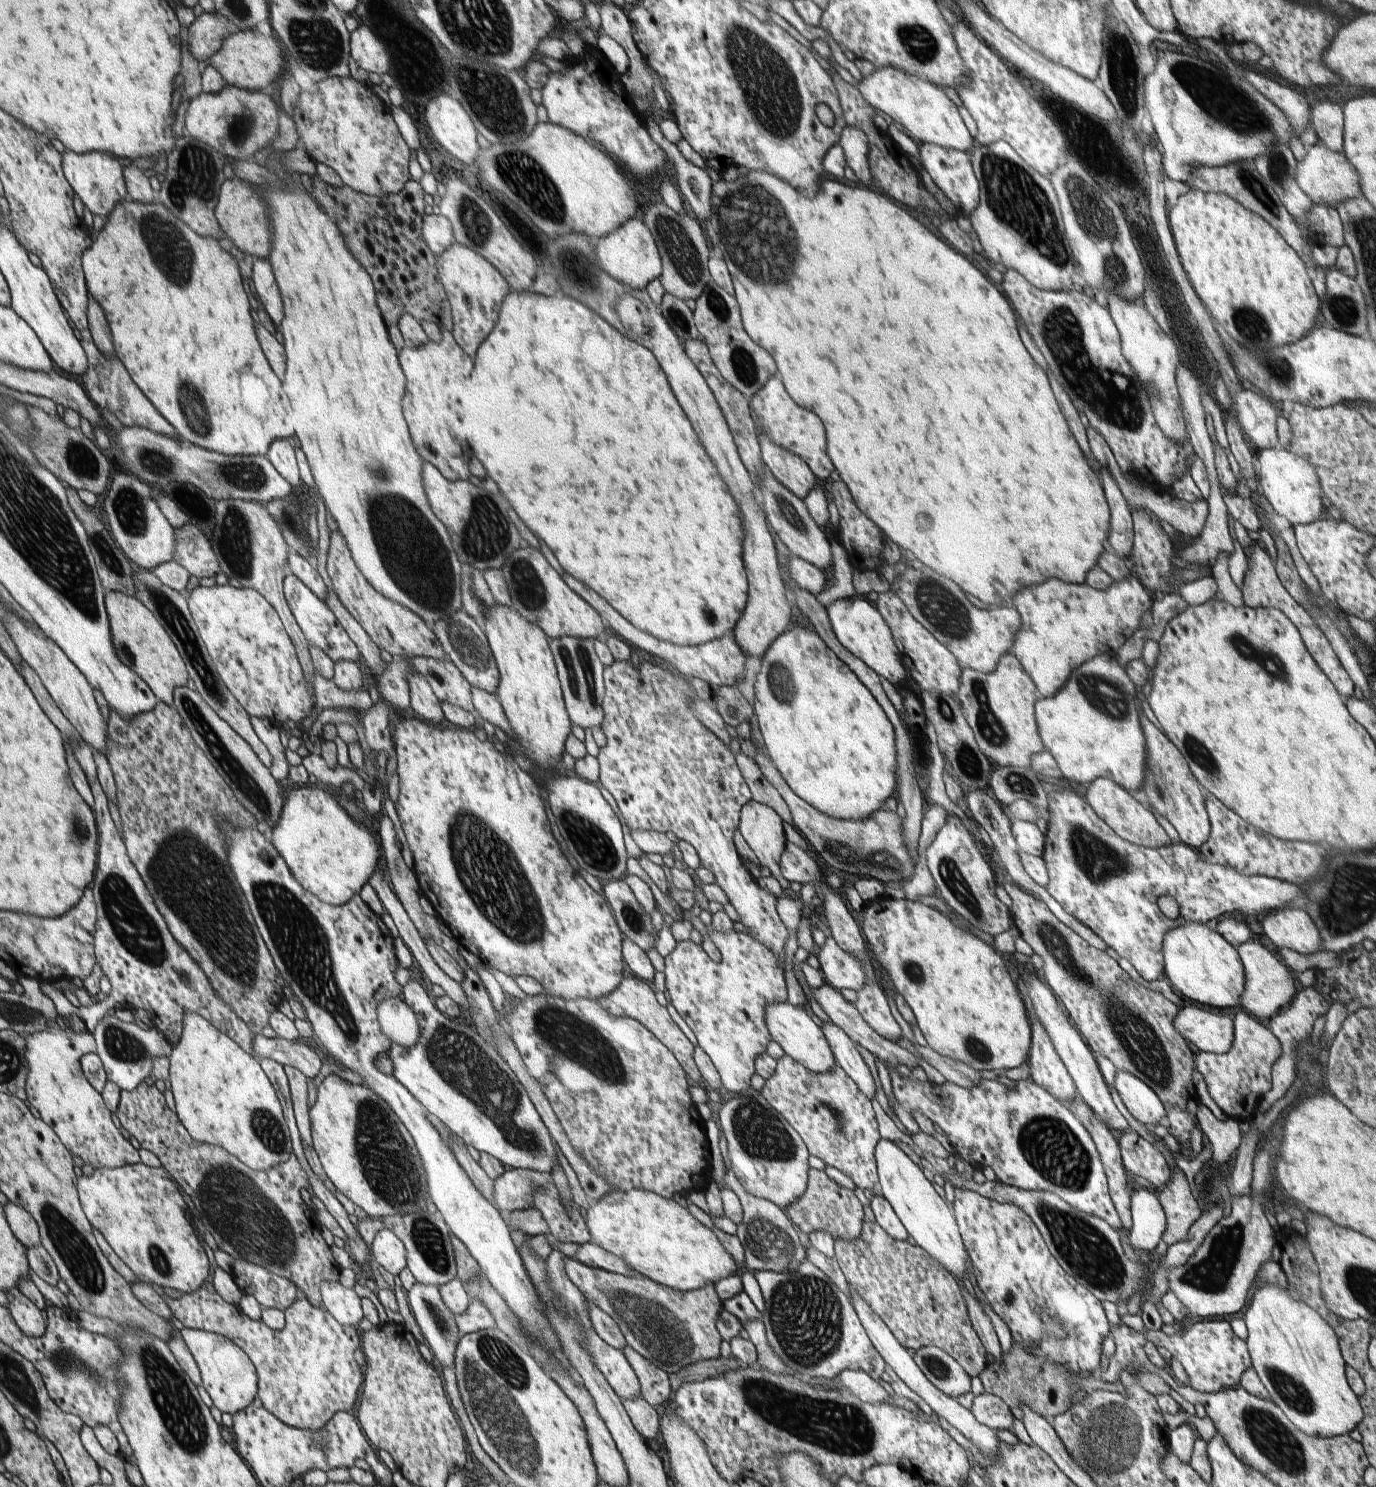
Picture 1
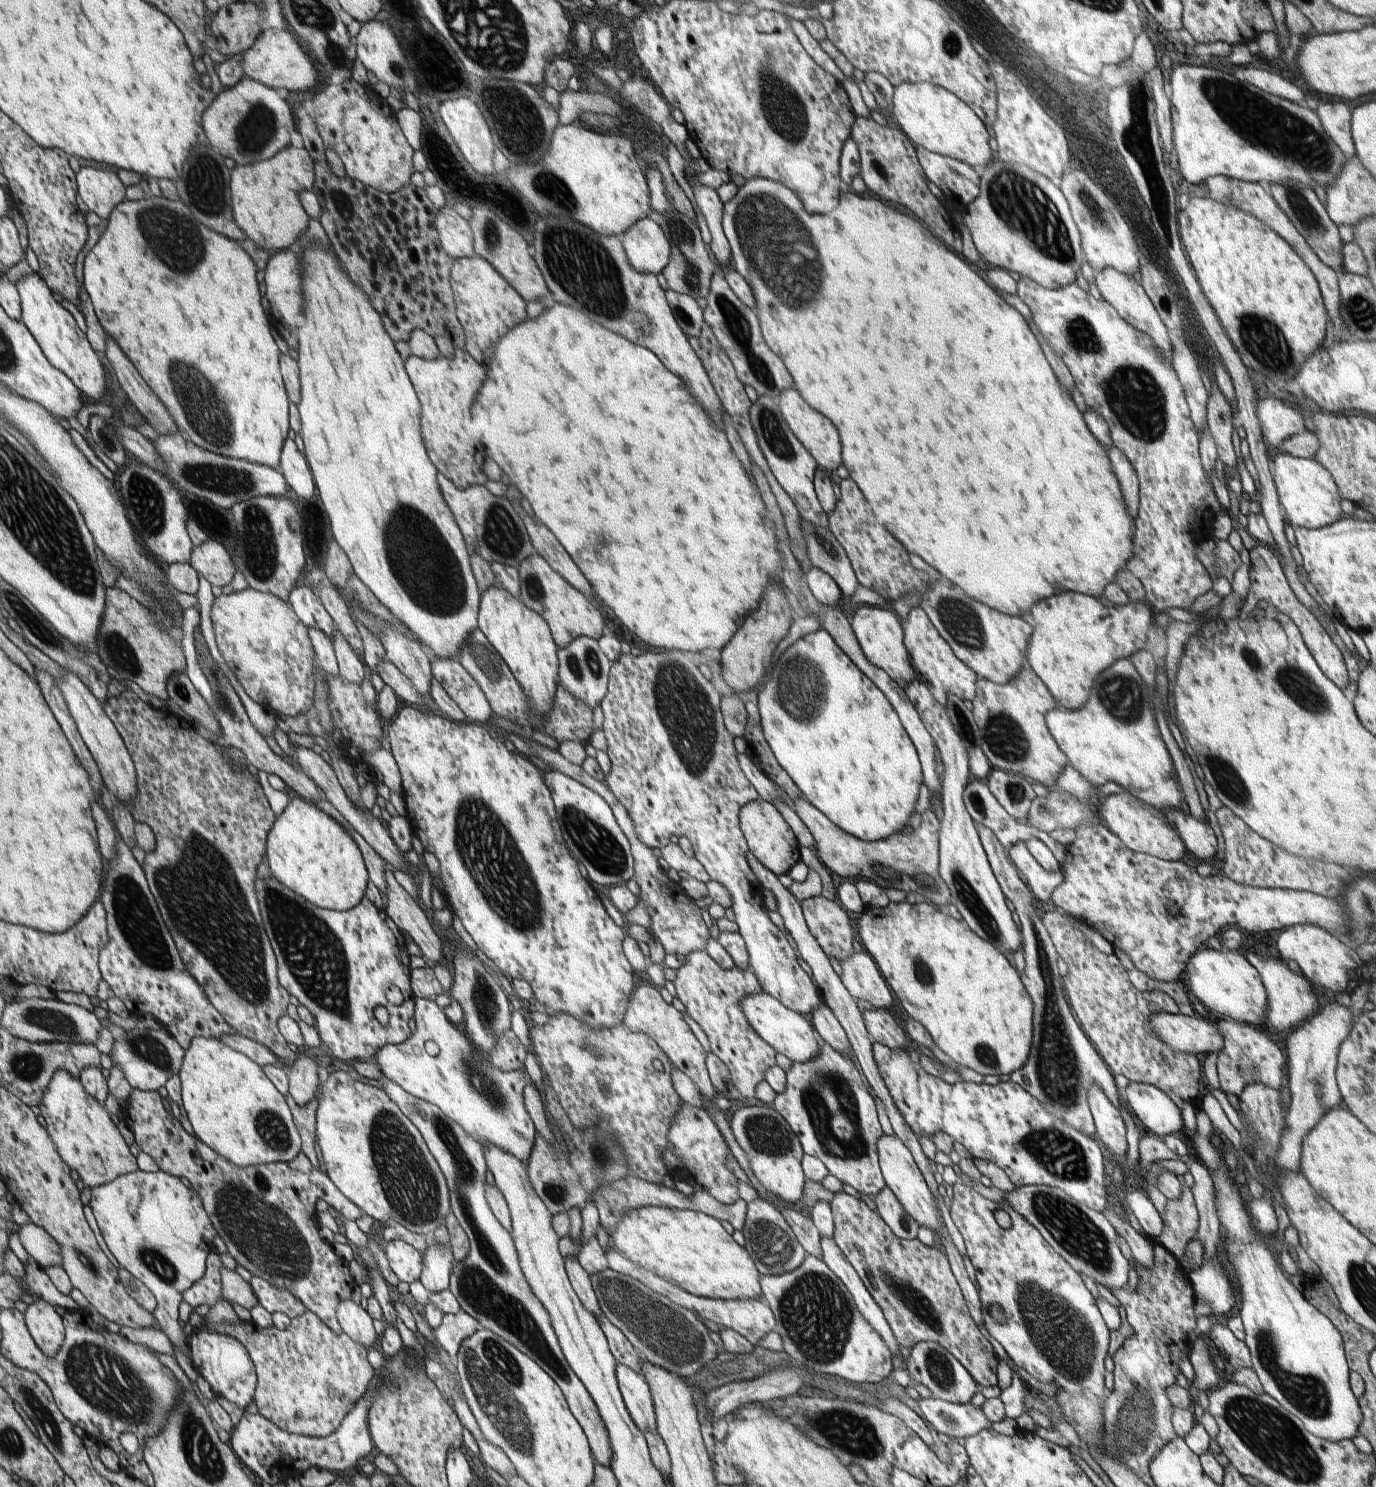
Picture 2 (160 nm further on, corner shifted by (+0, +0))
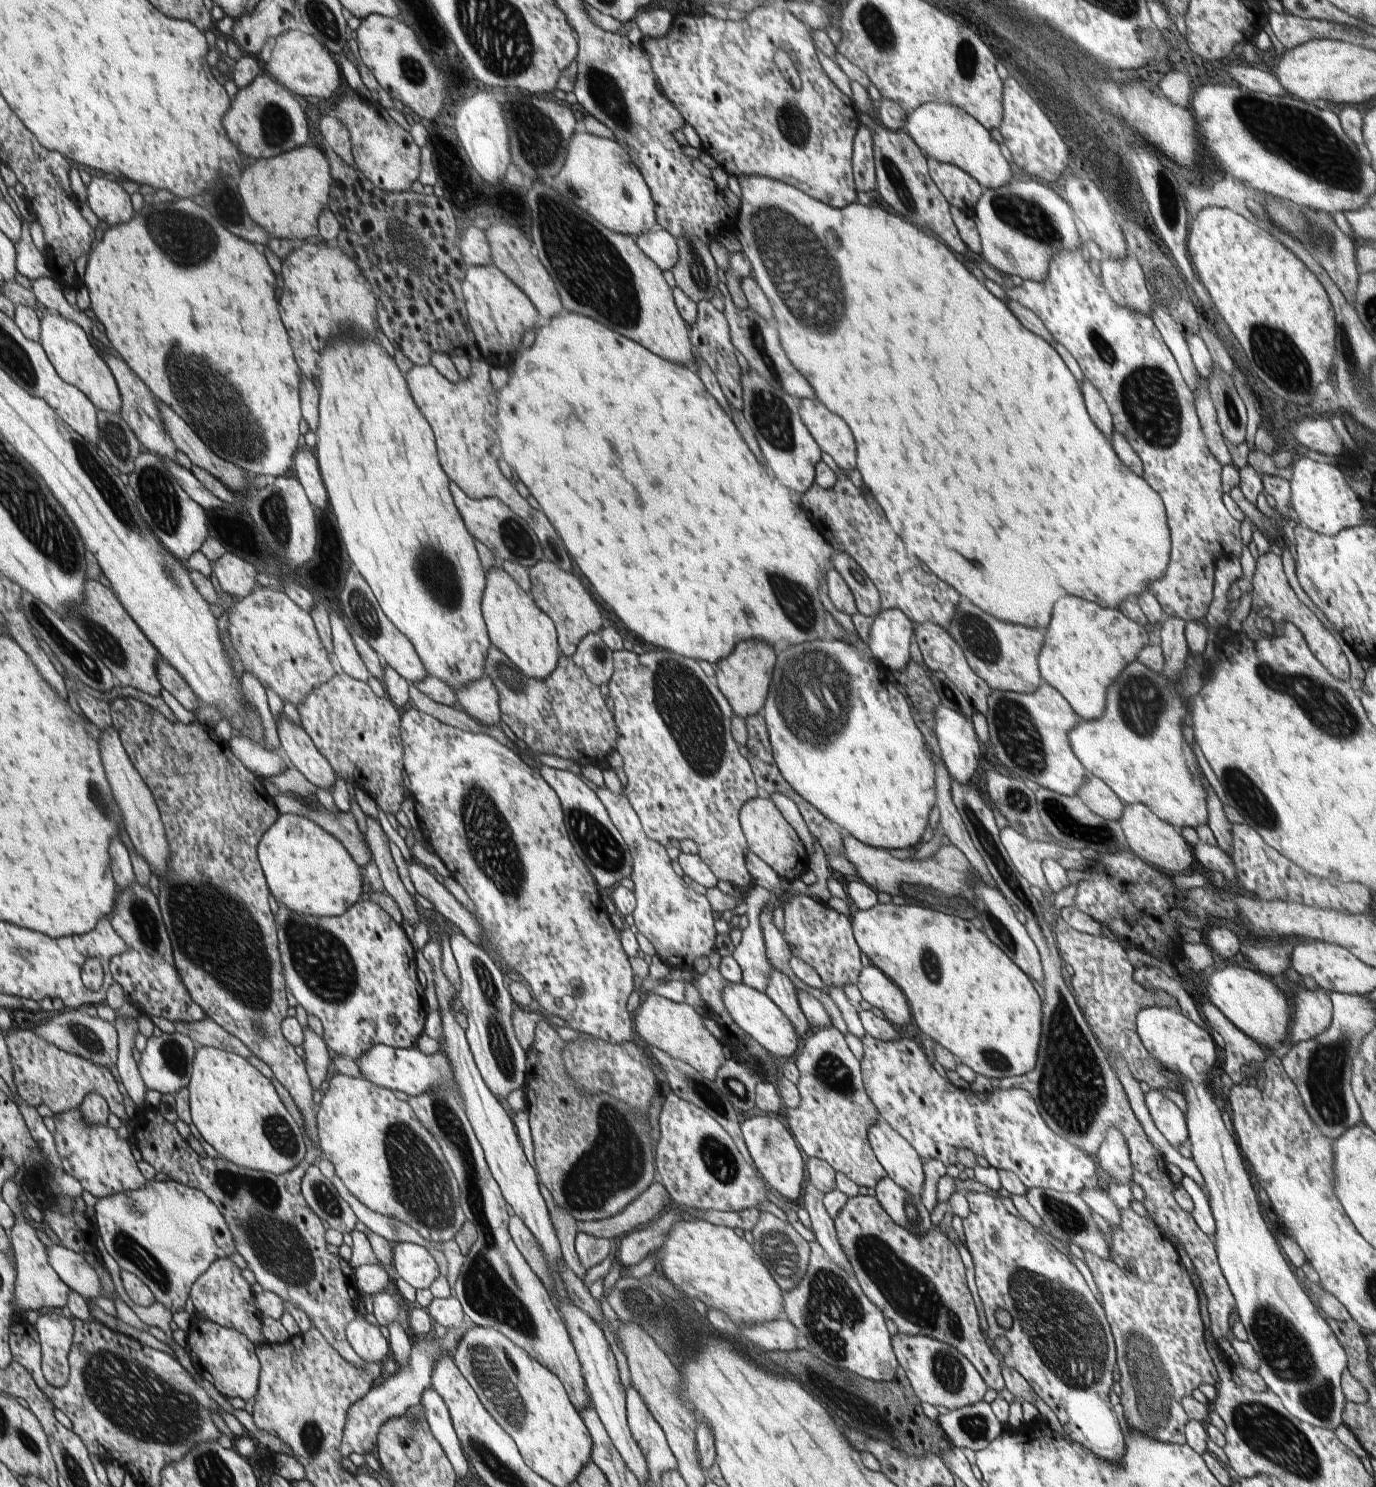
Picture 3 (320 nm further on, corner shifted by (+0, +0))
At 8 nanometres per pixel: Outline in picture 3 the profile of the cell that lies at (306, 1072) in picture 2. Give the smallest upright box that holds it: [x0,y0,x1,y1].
[303,1026,332,1090]

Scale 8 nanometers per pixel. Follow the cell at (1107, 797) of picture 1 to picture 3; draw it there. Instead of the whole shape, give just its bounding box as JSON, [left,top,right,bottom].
[1118,803,1194,876]

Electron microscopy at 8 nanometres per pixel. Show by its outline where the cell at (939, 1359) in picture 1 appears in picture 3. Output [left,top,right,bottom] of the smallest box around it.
[891,1333,988,1410]

